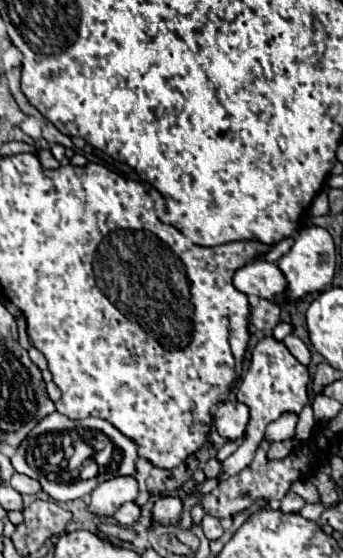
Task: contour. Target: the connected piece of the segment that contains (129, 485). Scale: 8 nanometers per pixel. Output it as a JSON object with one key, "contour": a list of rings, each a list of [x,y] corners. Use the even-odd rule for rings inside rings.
{"contour":[[[113,477],[109,481],[99,483],[91,493],[89,509],[95,515],[113,517],[113,513],[127,501],[135,501],[137,497],[137,481],[135,477]]]}

